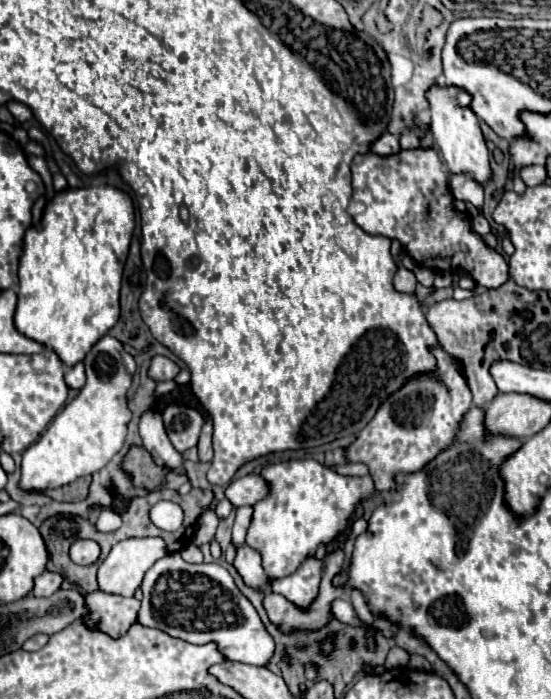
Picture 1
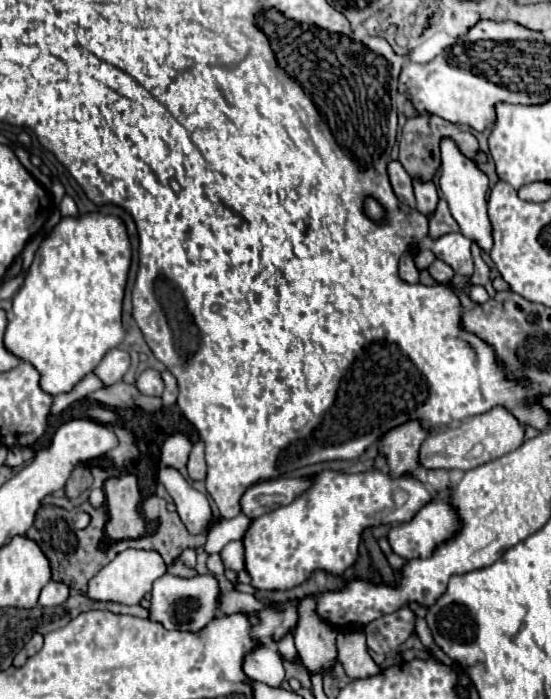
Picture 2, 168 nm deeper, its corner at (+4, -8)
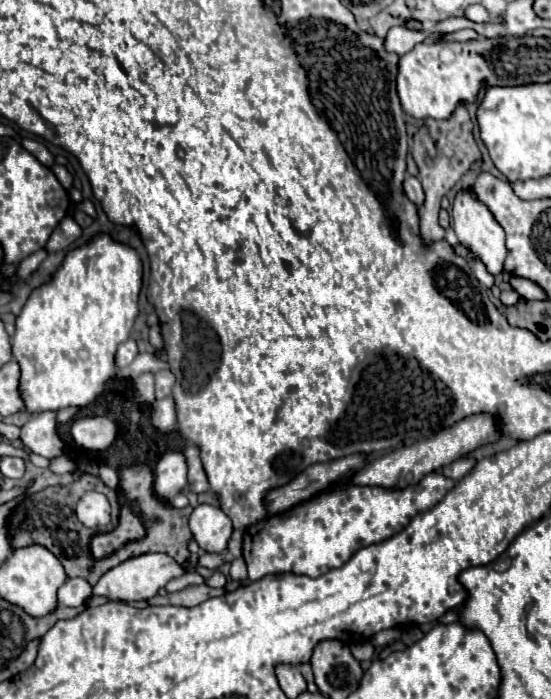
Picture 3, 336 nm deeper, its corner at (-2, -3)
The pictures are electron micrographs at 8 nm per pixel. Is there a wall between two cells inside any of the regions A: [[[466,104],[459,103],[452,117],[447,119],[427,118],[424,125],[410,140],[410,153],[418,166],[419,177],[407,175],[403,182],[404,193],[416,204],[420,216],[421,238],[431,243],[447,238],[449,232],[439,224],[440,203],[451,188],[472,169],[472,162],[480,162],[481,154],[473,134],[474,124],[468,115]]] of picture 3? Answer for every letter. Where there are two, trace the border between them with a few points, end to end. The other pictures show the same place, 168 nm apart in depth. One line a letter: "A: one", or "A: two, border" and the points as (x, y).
A: two, border (419, 177), (424, 201), (418, 207)

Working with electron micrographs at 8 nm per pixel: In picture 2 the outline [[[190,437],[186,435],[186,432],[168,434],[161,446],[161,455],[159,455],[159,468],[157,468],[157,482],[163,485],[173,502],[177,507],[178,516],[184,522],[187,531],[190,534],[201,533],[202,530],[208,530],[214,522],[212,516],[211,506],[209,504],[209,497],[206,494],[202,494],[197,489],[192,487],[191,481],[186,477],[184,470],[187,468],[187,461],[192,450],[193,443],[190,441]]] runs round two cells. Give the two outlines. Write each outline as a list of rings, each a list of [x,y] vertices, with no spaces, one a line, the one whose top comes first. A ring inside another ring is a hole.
[[[186,432],[168,434],[161,446],[159,462],[163,466],[175,467],[175,470],[184,471],[187,468],[187,461],[192,450],[193,443]]]
[[[159,464],[157,482],[163,485],[177,507],[178,516],[190,534],[208,530],[214,522],[209,497],[192,487],[186,473]]]

